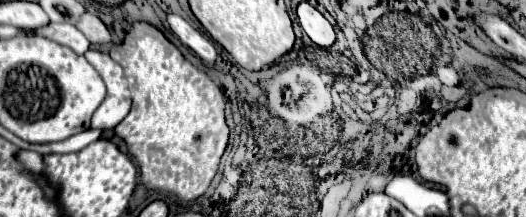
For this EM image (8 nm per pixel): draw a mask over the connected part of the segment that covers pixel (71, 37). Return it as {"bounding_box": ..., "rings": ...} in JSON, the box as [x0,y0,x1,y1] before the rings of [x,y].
{"bounding_box":[35,23,89,55],"rings":[[[49,23],[49,25],[45,25],[45,27],[35,29],[35,33],[41,35],[41,37],[51,39],[51,41],[55,41],[55,43],[67,45],[67,47],[71,47],[75,53],[81,53],[81,55],[89,49],[87,37],[85,37],[75,25],[71,25],[71,23]]]}

